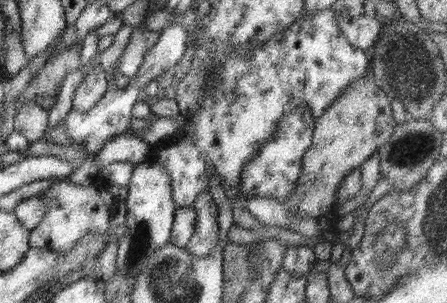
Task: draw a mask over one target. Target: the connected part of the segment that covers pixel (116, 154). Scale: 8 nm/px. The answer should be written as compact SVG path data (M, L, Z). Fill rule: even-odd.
M120 135L107 141L96 155L100 167L124 162L134 165L147 161L151 145L134 136Z

